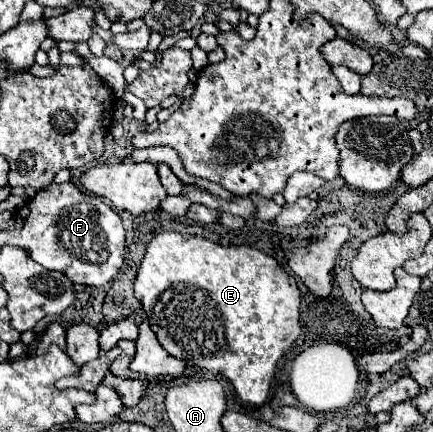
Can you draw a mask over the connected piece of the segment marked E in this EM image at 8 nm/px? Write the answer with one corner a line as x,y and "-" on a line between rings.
160,233
148,243
134,281
134,295
142,303
160,345
170,355
224,375
234,385
238,397
252,405
266,401
278,359
300,335
300,289
296,279
274,257
256,247
222,247
196,235

